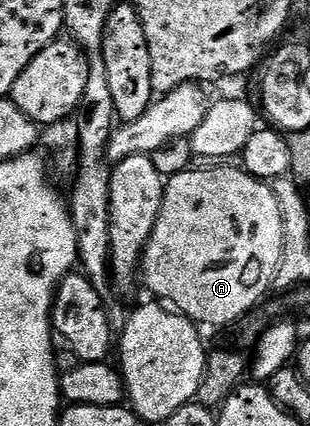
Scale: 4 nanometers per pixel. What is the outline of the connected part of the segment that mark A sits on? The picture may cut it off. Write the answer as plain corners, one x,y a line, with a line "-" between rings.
202,166
206,168
195,167
193,170
187,170
169,177
165,181
164,191
162,193
162,205
160,214
156,218
156,226
146,243
146,249
142,251
142,263
140,265
140,280
146,283
146,288
151,292
151,297
173,306
182,315
187,316
189,320
194,321
195,325
218,324
225,326
236,322
249,308
254,308
271,291
273,285
273,276
277,272
277,264
281,256
281,220
279,207
276,206
275,195
272,194
270,184
257,180
255,176
249,176
241,167
222,168
226,166

